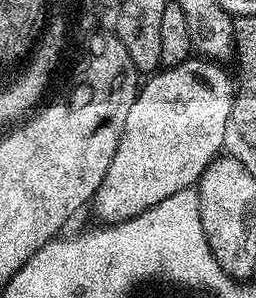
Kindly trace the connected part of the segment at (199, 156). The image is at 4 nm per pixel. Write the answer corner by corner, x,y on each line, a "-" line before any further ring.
189,57
176,67
155,72
141,86
134,105
130,105
126,129
114,153
114,161
110,161
110,169
106,169
106,177
102,177
102,185
94,196
94,208
104,218
101,220
109,224
123,223
146,213
146,209
158,205
158,201
166,201
166,197
174,193
189,190
224,151
223,137
226,121
232,112
234,83
229,72
227,75
220,67
223,66
219,62
207,57

